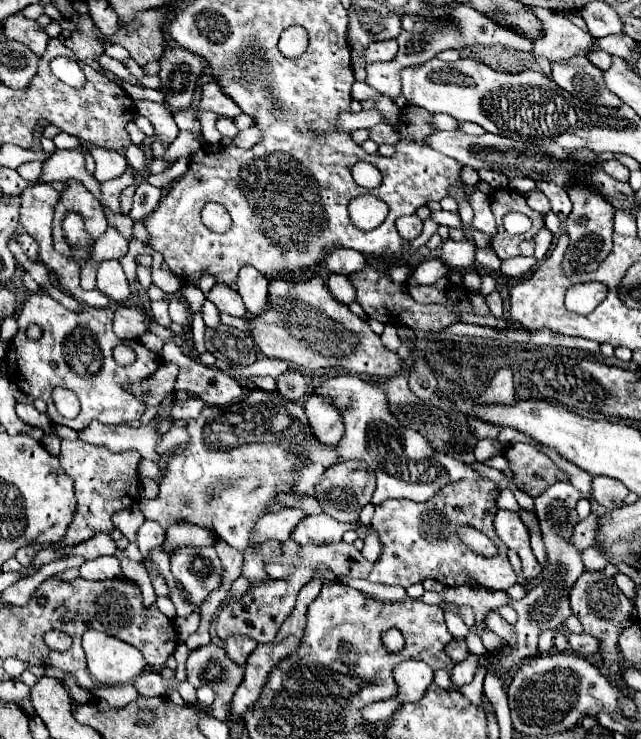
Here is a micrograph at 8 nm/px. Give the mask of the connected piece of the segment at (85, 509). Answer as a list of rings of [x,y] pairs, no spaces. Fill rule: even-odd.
[[[62,439],[60,465],[74,479],[78,511],[70,523],[66,537],[60,545],[72,545],[94,537],[96,533],[112,533],[112,515],[124,507],[130,507],[140,497],[140,477],[138,477],[138,451],[120,451],[114,453],[108,447],[90,445],[84,441]]]

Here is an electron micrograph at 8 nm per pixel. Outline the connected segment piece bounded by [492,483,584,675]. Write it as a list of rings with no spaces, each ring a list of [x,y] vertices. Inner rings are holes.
[[[554,483],[548,491],[544,491],[540,497],[534,499],[536,503],[536,515],[540,521],[540,531],[546,543],[548,551],[548,567],[542,571],[544,573],[544,583],[532,589],[524,599],[514,601],[514,611],[518,613],[518,623],[516,633],[518,633],[518,647],[510,649],[504,647],[498,655],[492,657],[492,665],[496,667],[498,673],[506,675],[510,673],[522,659],[528,659],[538,653],[538,635],[544,629],[556,631],[562,621],[572,613],[570,611],[570,599],[568,593],[576,579],[584,573],[584,565],[580,561],[580,551],[576,551],[570,543],[572,529],[578,523],[578,513],[576,513],[576,503],[582,497],[580,491],[572,487],[572,483]]]

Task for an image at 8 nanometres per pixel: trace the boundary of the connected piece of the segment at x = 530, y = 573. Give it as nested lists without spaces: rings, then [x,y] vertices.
[[[498,511],[494,527],[496,527],[498,537],[506,543],[506,547],[518,551],[518,555],[522,559],[524,579],[526,581],[534,579],[542,571],[542,567],[538,565],[538,561],[530,549],[530,535],[528,535],[528,529],[522,523],[520,515],[512,513],[512,511]]]

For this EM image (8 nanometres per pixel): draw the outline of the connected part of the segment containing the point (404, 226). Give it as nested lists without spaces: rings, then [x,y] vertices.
[[[408,215],[408,217],[400,217],[396,221],[398,233],[404,241],[410,241],[414,237],[418,237],[422,233],[422,219],[418,215]]]

